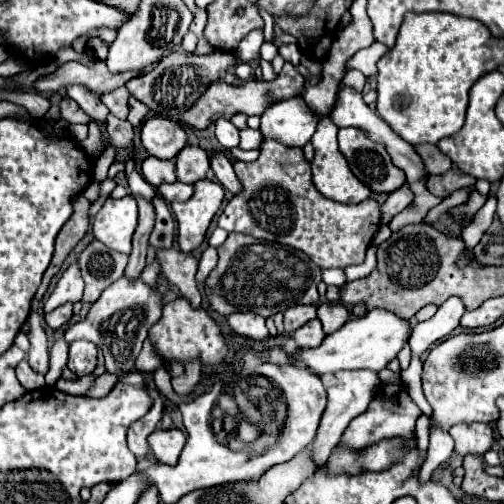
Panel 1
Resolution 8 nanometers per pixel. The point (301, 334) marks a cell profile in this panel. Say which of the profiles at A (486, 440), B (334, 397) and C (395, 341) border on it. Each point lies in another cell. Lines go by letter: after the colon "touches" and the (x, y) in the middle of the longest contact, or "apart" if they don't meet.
A: apart
B: apart
C: touches (314, 346)

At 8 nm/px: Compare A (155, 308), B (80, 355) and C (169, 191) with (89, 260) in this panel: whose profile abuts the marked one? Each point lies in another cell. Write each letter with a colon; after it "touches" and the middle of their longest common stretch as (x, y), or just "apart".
A: touches (107, 287)
B: apart
C: apart

